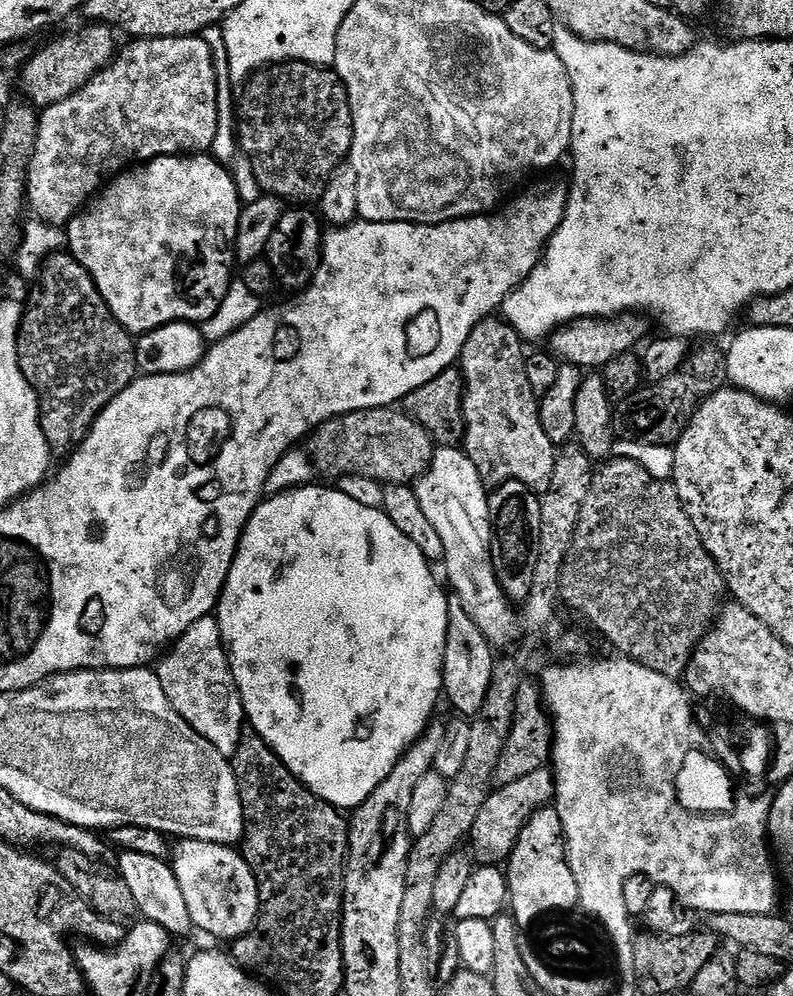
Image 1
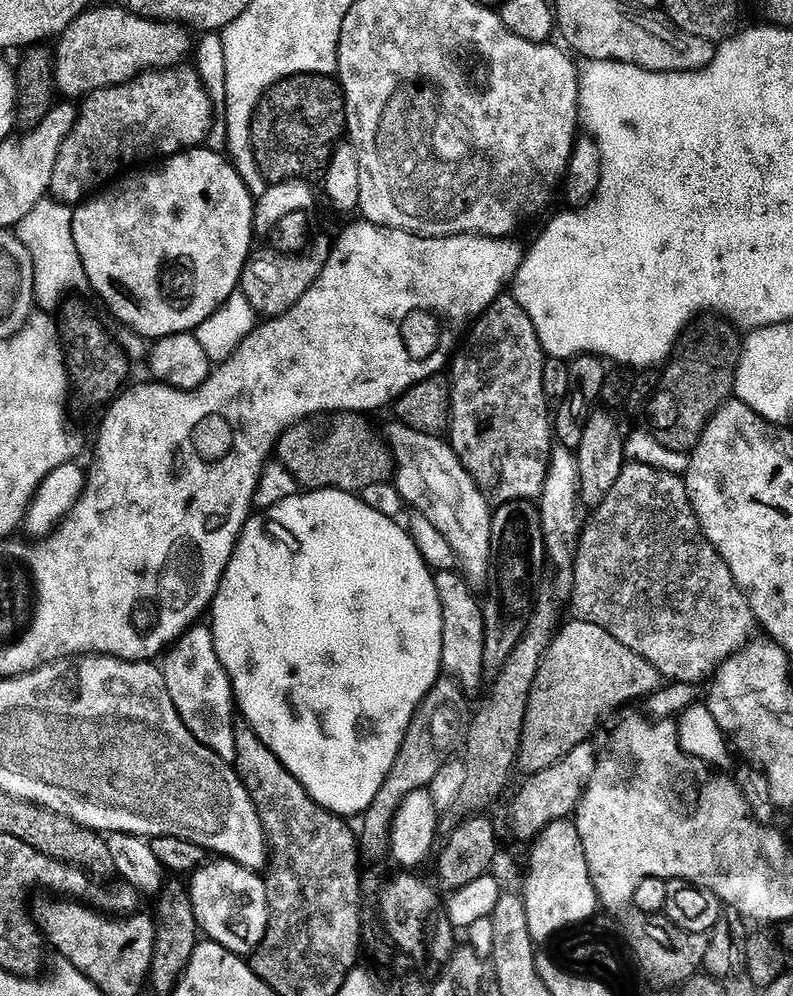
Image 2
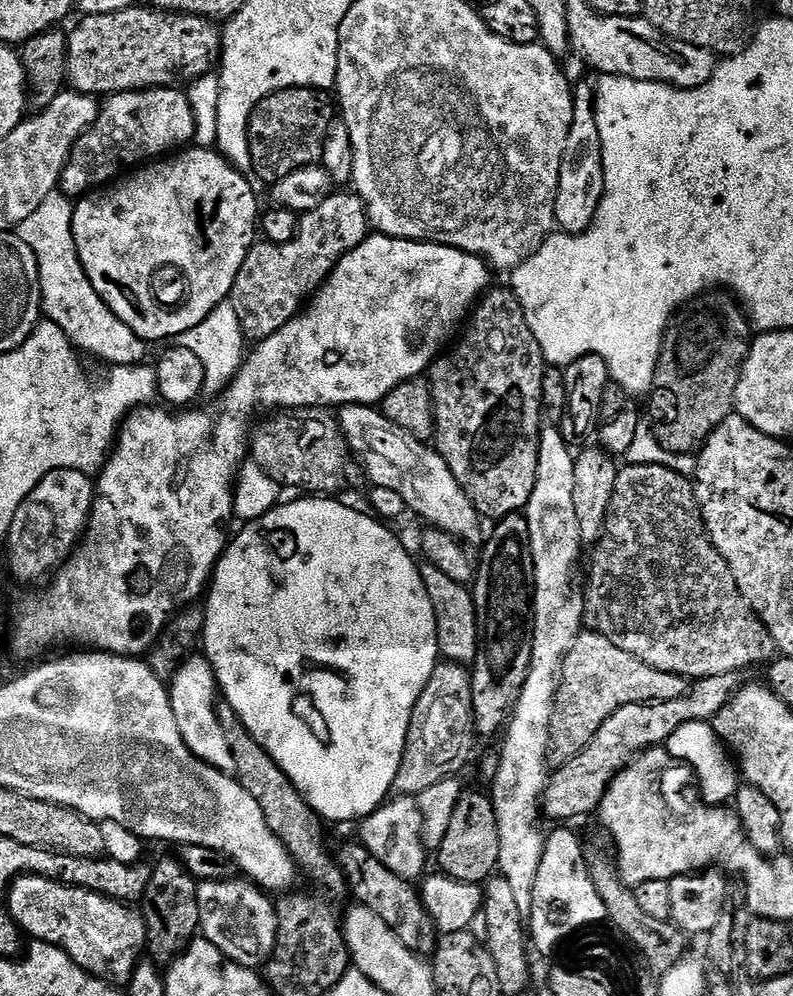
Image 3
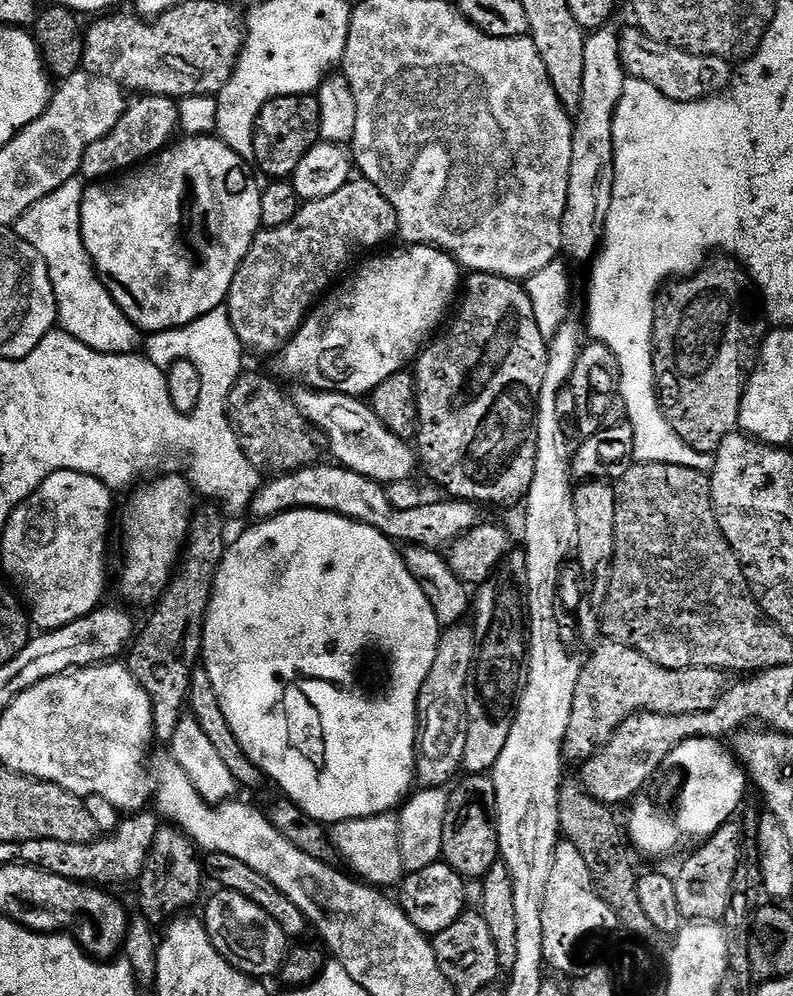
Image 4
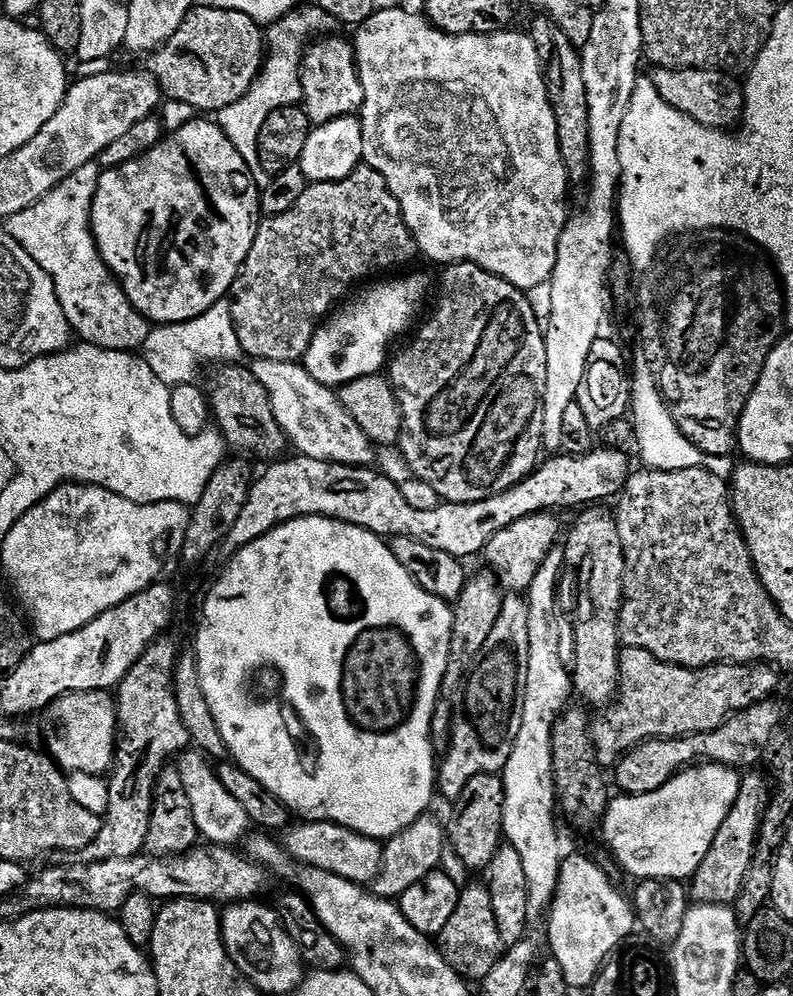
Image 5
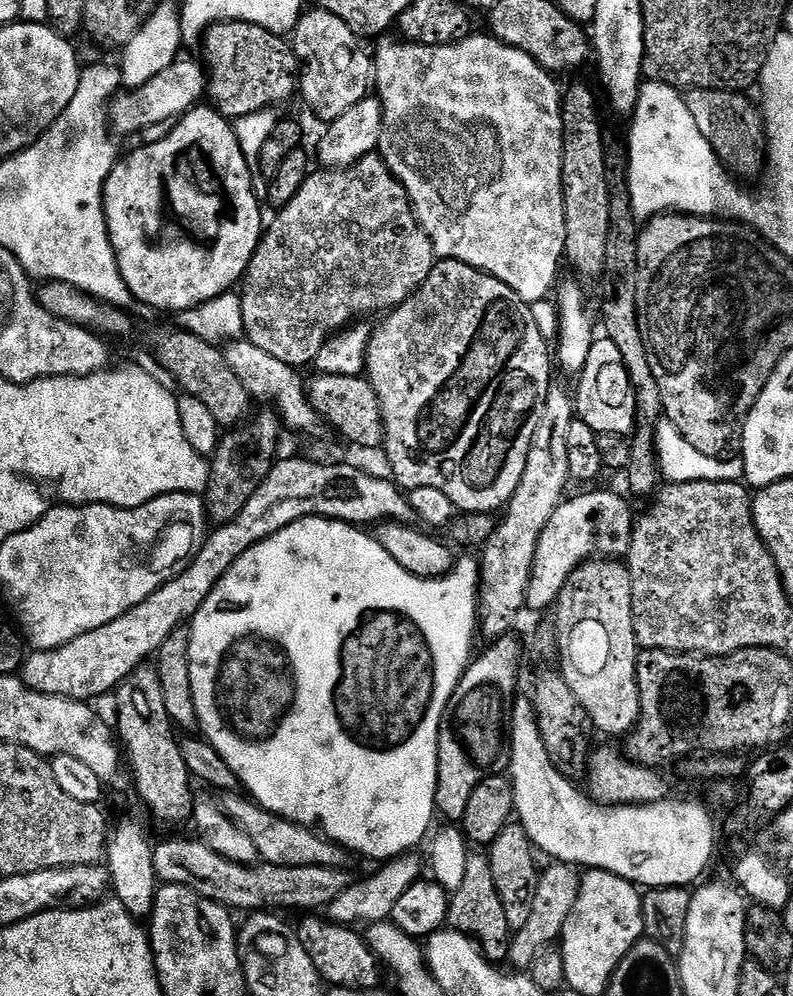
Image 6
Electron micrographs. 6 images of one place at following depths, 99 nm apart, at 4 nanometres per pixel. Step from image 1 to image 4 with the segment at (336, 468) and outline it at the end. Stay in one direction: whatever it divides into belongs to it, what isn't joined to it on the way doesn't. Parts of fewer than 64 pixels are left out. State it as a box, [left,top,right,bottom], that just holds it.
[228,370,321,474]

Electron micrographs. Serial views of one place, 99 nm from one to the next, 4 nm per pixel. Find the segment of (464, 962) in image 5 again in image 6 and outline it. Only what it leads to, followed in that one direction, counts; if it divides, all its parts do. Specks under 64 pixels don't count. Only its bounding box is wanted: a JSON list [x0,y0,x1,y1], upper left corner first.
[447,855,514,962]

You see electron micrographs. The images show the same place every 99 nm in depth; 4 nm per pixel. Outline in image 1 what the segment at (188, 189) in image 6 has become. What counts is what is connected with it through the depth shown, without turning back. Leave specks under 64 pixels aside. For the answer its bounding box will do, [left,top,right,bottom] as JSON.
[66,154,241,334]

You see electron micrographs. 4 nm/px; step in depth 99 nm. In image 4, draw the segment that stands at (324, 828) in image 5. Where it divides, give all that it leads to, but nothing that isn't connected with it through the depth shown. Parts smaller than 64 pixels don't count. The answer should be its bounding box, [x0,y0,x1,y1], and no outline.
[330,815,406,890]

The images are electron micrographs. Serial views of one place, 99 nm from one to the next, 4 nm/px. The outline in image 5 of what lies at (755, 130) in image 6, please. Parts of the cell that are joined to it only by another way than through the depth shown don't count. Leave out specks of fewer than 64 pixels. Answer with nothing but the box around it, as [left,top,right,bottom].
[650,68,744,130]

